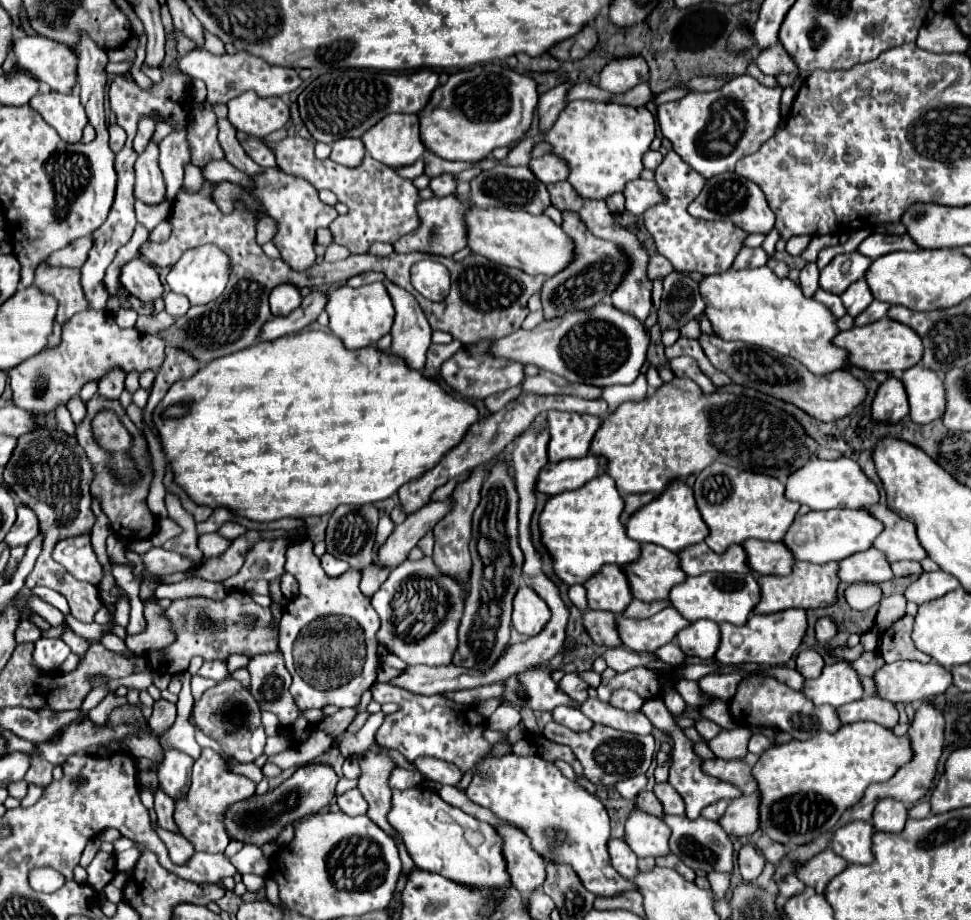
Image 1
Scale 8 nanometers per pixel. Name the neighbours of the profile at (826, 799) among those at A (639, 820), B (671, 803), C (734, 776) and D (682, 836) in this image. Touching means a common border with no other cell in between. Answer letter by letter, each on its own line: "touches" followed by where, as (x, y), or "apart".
A: apart
B: apart
C: touches (751, 775)
D: apart

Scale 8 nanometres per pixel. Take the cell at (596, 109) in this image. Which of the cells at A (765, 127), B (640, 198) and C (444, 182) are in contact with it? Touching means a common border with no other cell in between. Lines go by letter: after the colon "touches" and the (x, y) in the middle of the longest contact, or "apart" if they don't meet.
A: touches (657, 121)
B: touches (629, 181)
C: apart

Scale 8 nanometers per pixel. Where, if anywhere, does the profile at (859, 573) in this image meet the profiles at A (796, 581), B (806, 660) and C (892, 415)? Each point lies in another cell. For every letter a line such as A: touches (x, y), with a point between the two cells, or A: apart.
A: touches (837, 572)
B: apart
C: apart

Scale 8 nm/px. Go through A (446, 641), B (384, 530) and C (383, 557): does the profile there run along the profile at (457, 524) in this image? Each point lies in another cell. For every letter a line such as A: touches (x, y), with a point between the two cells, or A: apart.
A: touches (446, 572)
B: apart
C: touches (444, 514)

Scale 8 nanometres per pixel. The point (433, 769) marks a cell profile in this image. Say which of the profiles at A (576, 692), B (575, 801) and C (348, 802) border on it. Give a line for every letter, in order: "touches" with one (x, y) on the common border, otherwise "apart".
A: apart
B: touches (440, 759)
C: apart

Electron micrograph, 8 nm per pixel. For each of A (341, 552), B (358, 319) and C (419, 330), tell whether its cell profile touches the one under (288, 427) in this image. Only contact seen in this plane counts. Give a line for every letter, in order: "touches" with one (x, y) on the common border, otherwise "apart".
A: touches (351, 504)
B: touches (345, 345)
C: touches (403, 362)

